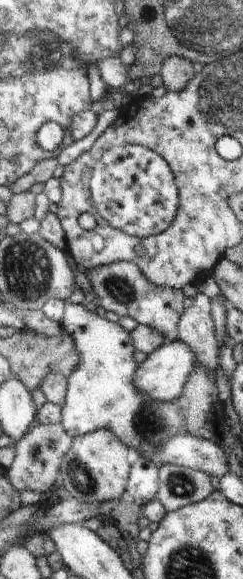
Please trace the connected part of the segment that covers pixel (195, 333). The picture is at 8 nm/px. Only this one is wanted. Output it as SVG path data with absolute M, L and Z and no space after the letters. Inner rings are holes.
M198 292L194 303L185 309L177 324L177 340L186 343L198 357L198 363L215 373L218 347L211 319L211 301Z

